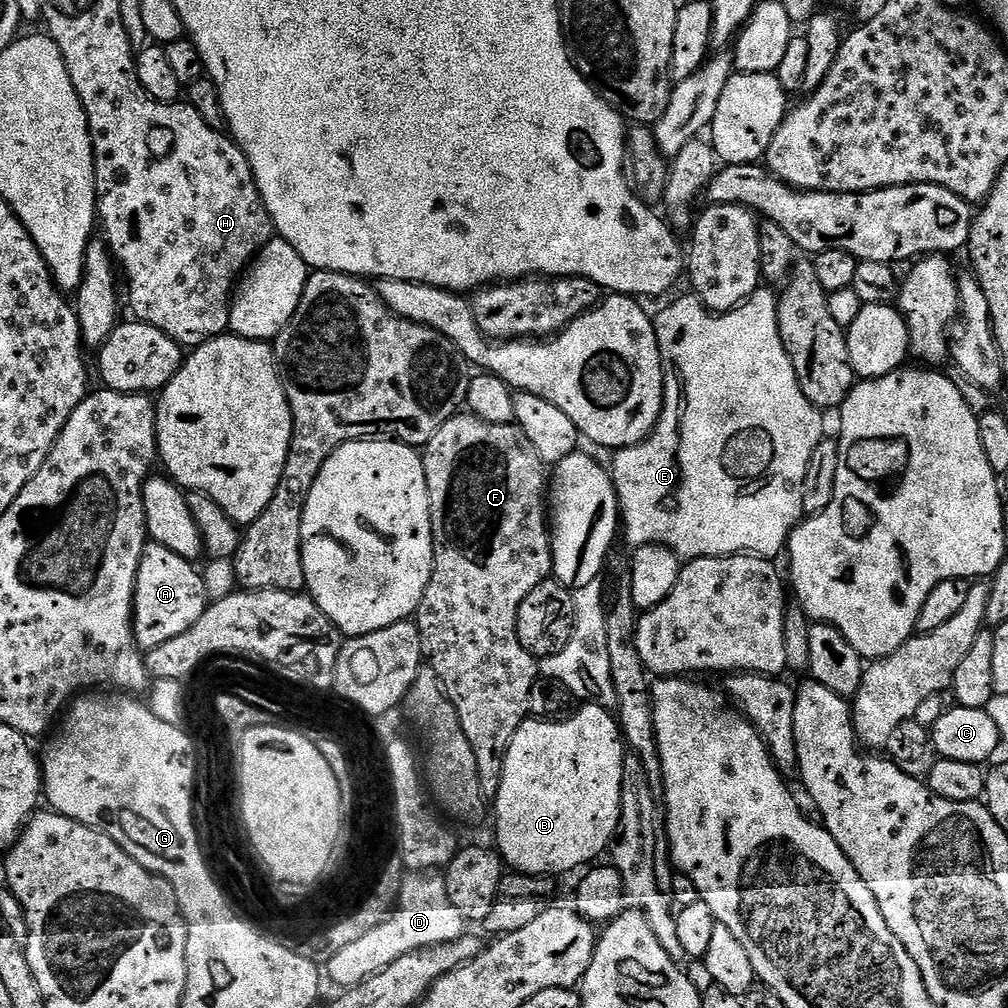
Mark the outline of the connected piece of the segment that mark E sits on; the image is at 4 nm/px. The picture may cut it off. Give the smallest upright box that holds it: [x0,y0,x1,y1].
[610,286,825,561]

